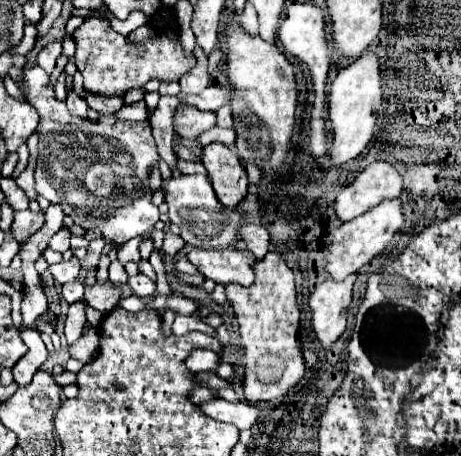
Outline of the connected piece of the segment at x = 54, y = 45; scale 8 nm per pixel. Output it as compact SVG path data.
M51 42L51 44L47 44L47 46L39 52L37 64L39 64L47 74L51 74L53 68L55 68L55 60L57 60L59 54L61 54L61 42Z

